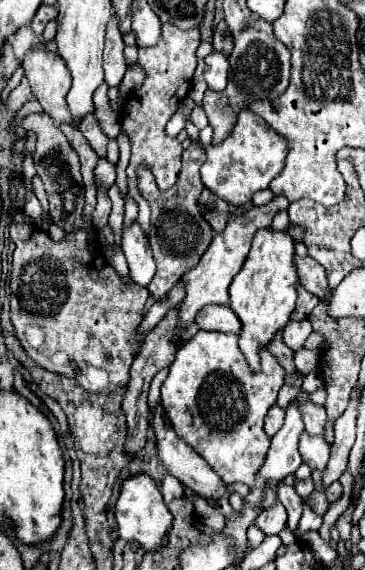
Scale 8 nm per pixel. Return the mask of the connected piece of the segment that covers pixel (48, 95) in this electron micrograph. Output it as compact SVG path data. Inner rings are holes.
M38 44L24 56L24 72L30 80L32 94L54 122L78 124L66 102L72 76L60 56L48 52L44 44Z

